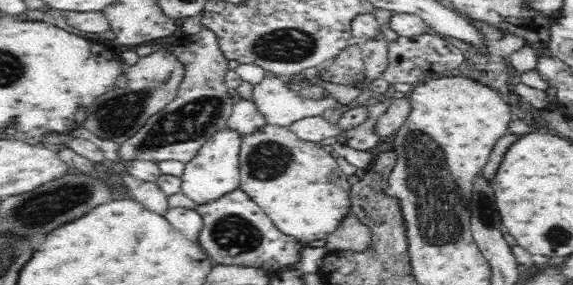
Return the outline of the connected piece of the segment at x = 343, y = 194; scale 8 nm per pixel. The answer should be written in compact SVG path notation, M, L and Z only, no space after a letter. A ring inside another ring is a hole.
M265 124L243 136L239 141L240 190L244 191L263 213L273 219L281 233L296 237L304 243L325 239L353 216L353 185L355 180L339 169L331 153L320 144L299 139L288 126Z

